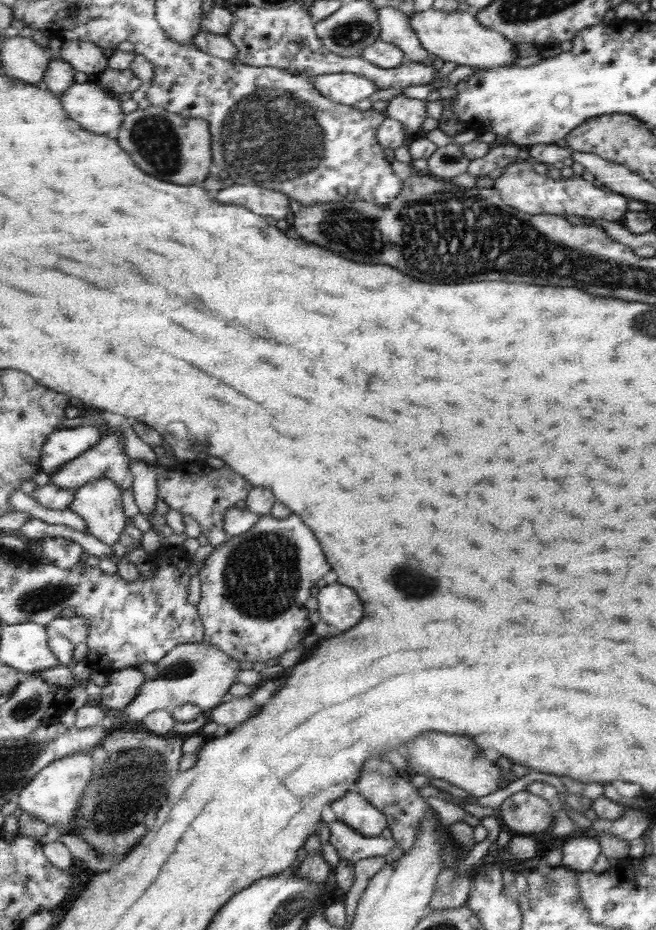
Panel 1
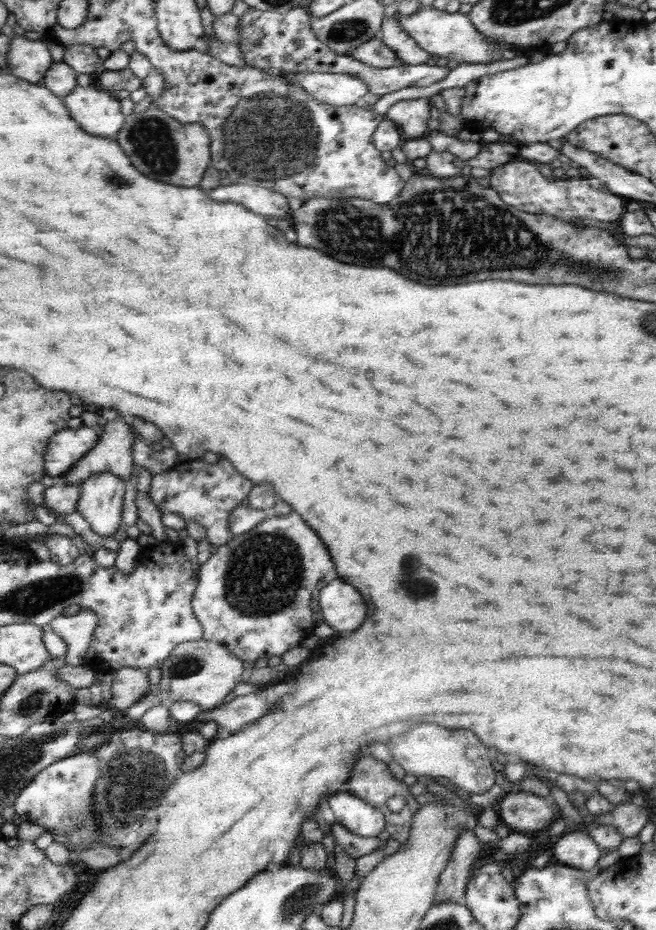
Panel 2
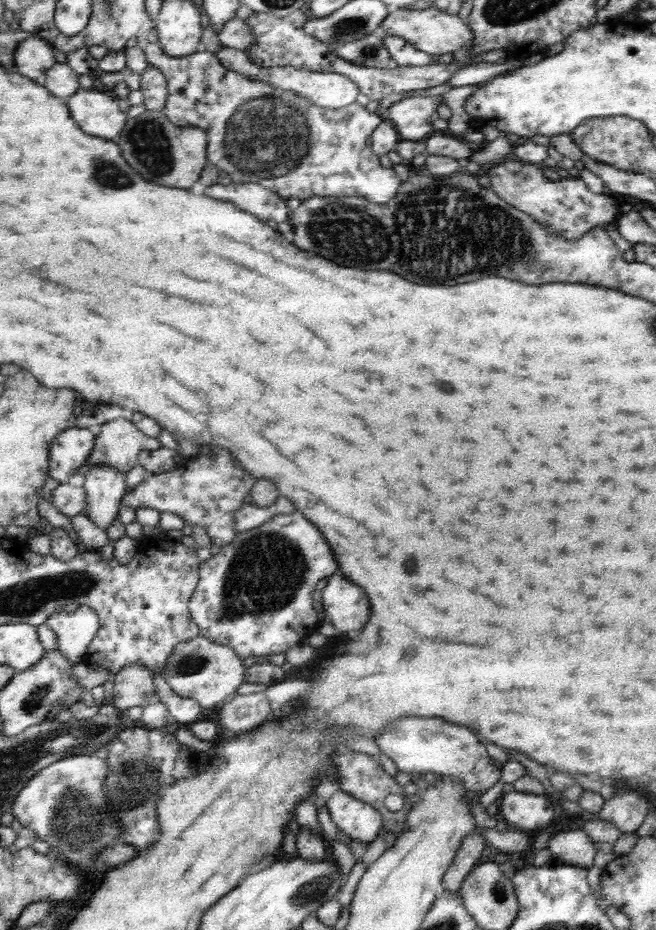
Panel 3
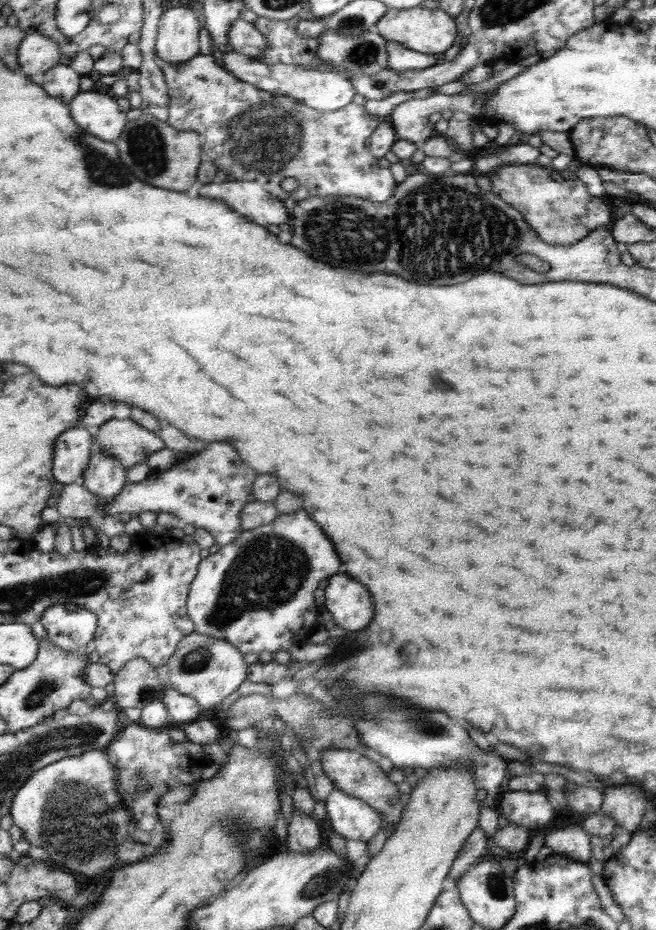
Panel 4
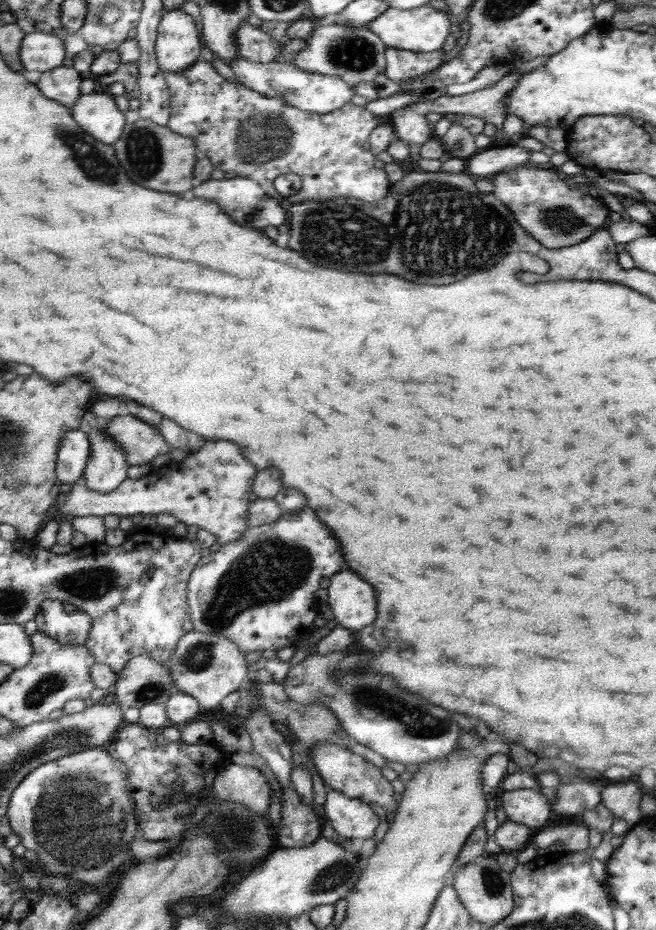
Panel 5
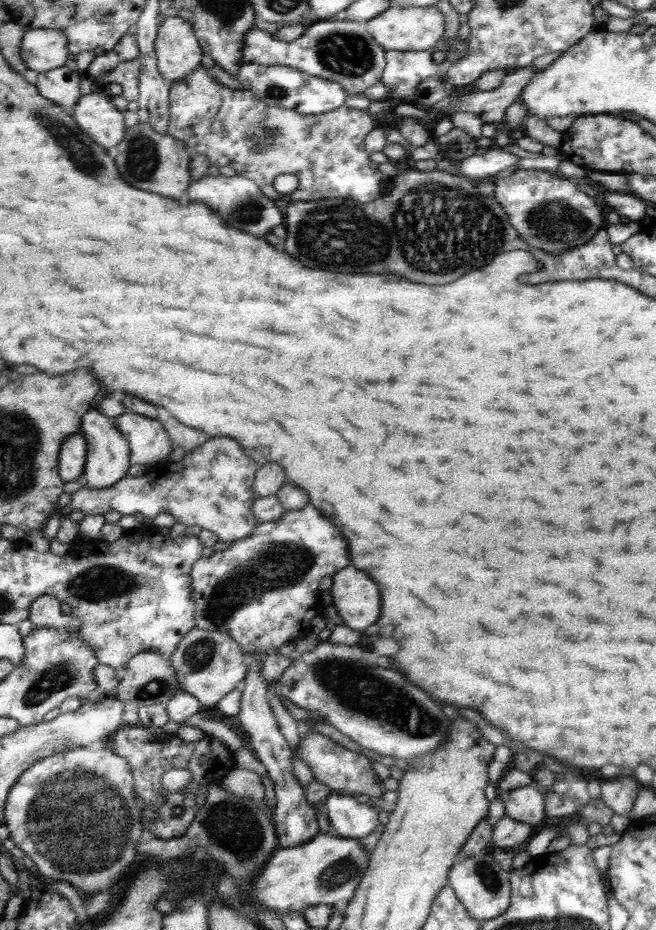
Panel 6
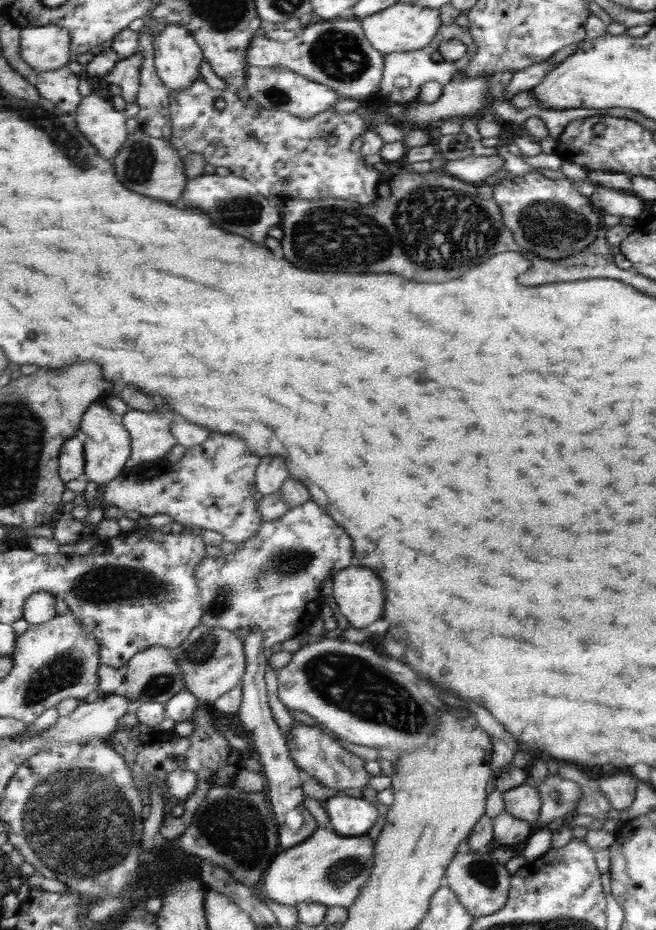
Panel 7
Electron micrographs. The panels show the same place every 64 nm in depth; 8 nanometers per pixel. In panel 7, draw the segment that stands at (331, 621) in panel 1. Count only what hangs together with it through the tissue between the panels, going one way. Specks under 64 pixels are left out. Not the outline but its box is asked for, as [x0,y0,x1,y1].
[335,566,385,630]

